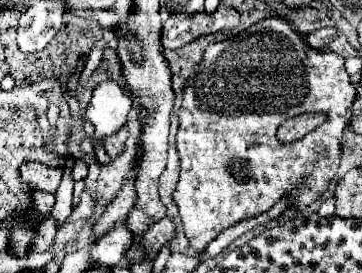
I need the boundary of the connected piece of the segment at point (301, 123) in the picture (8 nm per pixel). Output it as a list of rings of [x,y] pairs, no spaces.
[[[310,112],[310,114],[300,114],[294,118],[288,118],[280,124],[280,130],[276,132],[276,138],[280,142],[296,142],[304,138],[308,132],[312,132],[316,126],[324,122],[324,114],[320,112]]]

